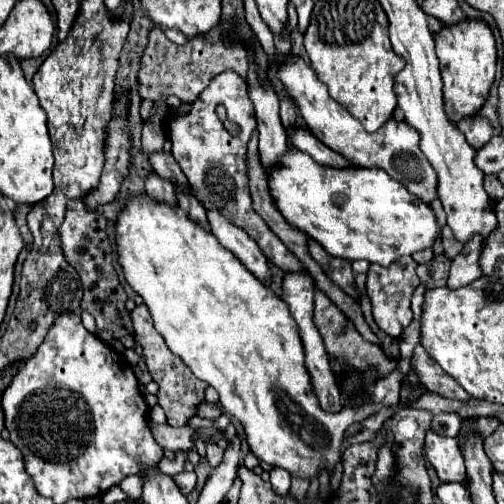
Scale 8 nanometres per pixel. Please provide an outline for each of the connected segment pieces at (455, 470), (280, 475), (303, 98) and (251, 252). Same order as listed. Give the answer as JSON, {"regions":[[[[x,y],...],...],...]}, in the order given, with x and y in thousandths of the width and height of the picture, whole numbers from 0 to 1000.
{"regions":[[[[847,855],[843,903],[879,958],[919,958],[923,919],[907,871],[875,867],[863,855]]],[[[546,931],[546,935],[536,935],[536,958],[540,962],[542,974],[552,982],[569,982],[573,978],[573,962],[577,962],[577,942],[562,931]]],[[[581,113],[565,129],[558,129],[554,157],[569,173],[573,188],[585,196],[617,264],[637,276],[653,296],[681,308],[685,315],[696,315],[696,323],[704,327],[756,331],[768,347],[776,347],[776,355],[800,363],[815,379],[815,387],[823,387],[839,403],[855,403],[859,395],[867,395],[867,347],[855,335],[839,300],[831,296],[831,264],[815,248],[776,236],[752,260],[728,264],[716,244],[696,232],[696,224],[688,224],[673,204],[653,192],[649,173],[629,157],[625,141],[601,117]]],[[[411,419],[411,438],[419,446],[419,462],[435,474],[435,482],[442,482],[442,490],[450,490],[514,558],[534,565],[538,538],[530,510],[518,502],[510,482],[435,419]]]]}

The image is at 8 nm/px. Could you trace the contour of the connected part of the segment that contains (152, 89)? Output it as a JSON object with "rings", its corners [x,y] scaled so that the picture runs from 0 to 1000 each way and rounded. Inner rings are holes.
{"rings":[[[438,42],[411,69],[371,77],[371,89],[347,89],[327,73],[327,65],[315,54],[308,54],[296,65],[296,89],[280,113],[276,188],[284,196],[304,196],[304,200],[331,196],[331,188],[351,188],[359,200],[383,204],[395,192],[395,185],[411,173],[411,165],[446,137],[462,137],[482,153],[490,153],[494,141],[490,101],[482,97],[474,69],[462,62],[458,46]],[[446,73],[462,81],[462,93],[446,89]]]}

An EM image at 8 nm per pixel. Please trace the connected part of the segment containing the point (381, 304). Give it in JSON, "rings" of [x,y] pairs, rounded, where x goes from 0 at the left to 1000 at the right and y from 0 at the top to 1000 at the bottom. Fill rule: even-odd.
{"rings":[[[808,510],[808,514],[792,514],[772,530],[756,530],[756,526],[736,526],[728,538],[728,585],[736,593],[740,605],[740,629],[744,641],[752,645],[756,657],[764,657],[768,665],[792,673],[800,653],[815,641],[819,633],[819,617],[815,617],[815,585],[823,577],[823,569],[835,562],[827,542],[827,522]]]}

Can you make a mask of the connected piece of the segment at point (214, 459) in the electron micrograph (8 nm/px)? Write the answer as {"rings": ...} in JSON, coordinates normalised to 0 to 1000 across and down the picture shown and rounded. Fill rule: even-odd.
{"rings":[[[411,879],[411,915],[419,927],[431,927],[442,911],[442,891],[431,879]]]}

